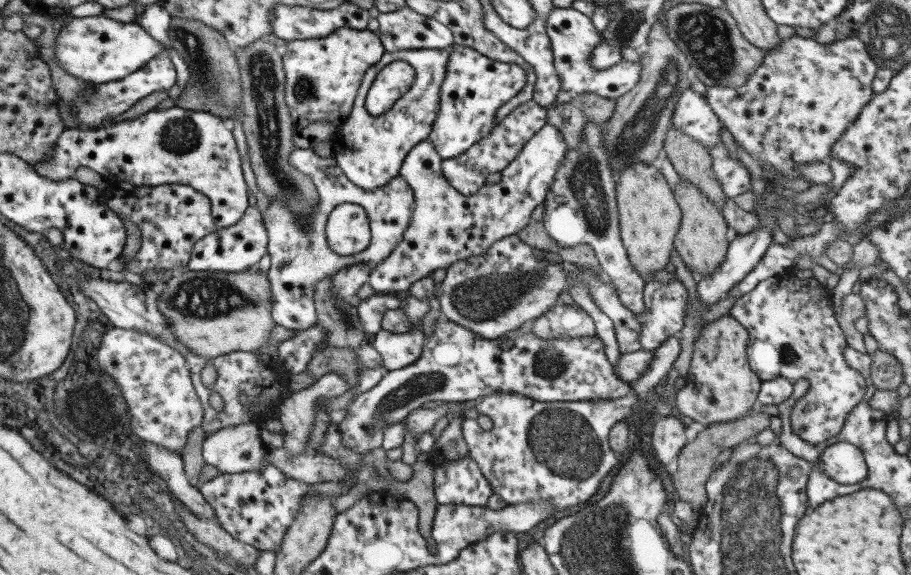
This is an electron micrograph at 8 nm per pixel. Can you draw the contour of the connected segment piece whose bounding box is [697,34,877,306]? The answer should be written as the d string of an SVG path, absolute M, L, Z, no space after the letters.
M795 34L783 40L779 50L765 56L761 66L743 86L707 86L707 106L719 124L731 134L733 144L757 160L761 170L763 164L773 166L775 178L763 180L765 188L761 200L753 196L755 208L761 210L751 212L755 214L757 226L729 244L725 260L715 276L697 282L697 292L705 306L717 306L717 302L759 264L767 248L773 244L773 228L779 226L775 210L781 212L779 202L787 202L785 196L777 192L777 178L801 178L803 166L821 164L831 158L835 142L855 124L857 116L861 116L873 98L871 82L875 74L877 66L857 36L835 40L833 44L821 44L813 38L801 38Z

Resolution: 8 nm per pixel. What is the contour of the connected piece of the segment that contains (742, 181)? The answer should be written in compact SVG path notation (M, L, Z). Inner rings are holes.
M715 148L711 154L711 162L713 162L713 174L717 178L717 182L721 184L723 192L733 198L733 196L741 196L745 192L751 192L751 180L747 170L741 166L741 162L733 162L727 156L727 150Z

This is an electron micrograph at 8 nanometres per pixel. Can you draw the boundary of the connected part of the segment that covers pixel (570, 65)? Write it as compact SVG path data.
M553 8L547 16L547 36L551 40L553 64L555 64L559 82L561 82L561 90L571 92L571 94L575 94L575 92L597 94L597 96L601 96L601 100L615 102L619 96L623 96L625 92L635 88L635 84L639 84L641 68L643 68L643 62L641 62L643 50L637 50L637 54L639 54L637 60L621 60L621 66L613 64L605 70L591 66L591 52L595 50L595 46L601 44L601 34L593 26L589 16L583 16L575 8L565 8L565 10Z

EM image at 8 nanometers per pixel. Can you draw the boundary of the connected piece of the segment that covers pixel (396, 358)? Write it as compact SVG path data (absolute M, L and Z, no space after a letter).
M379 330L373 338L373 348L377 350L381 358L381 366L387 372L407 368L419 360L423 352L423 334L419 332L407 332L407 334L391 334L387 330Z

